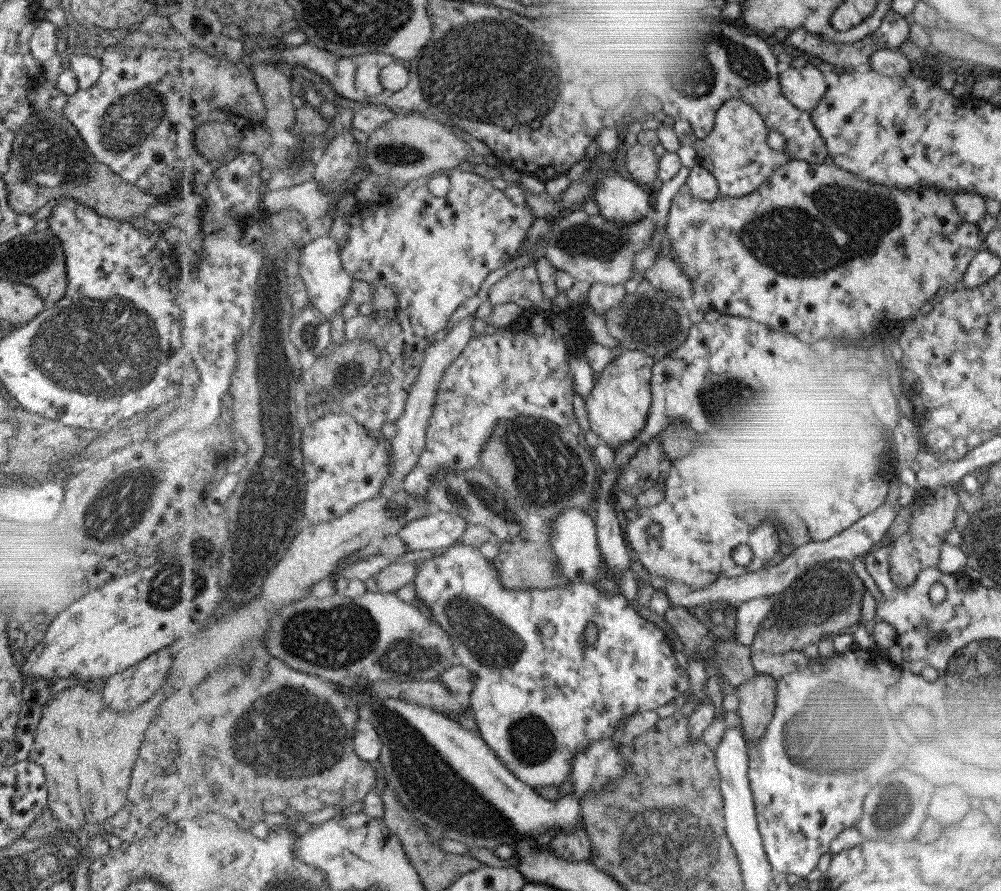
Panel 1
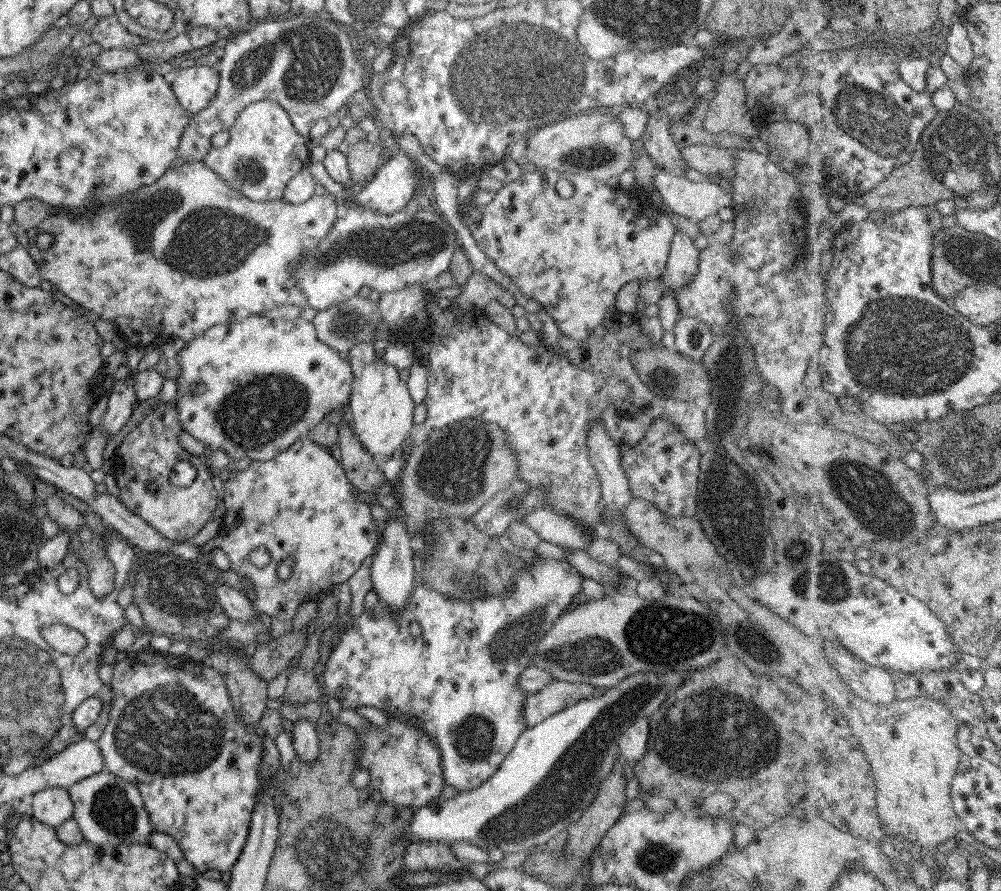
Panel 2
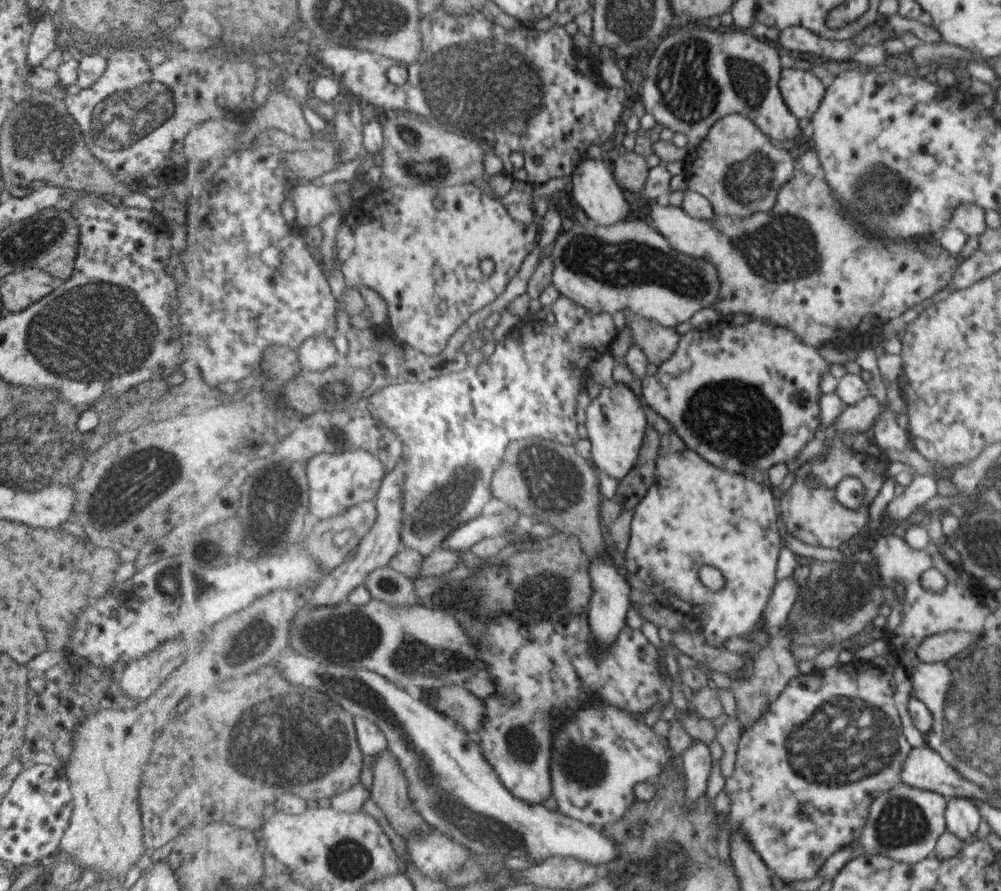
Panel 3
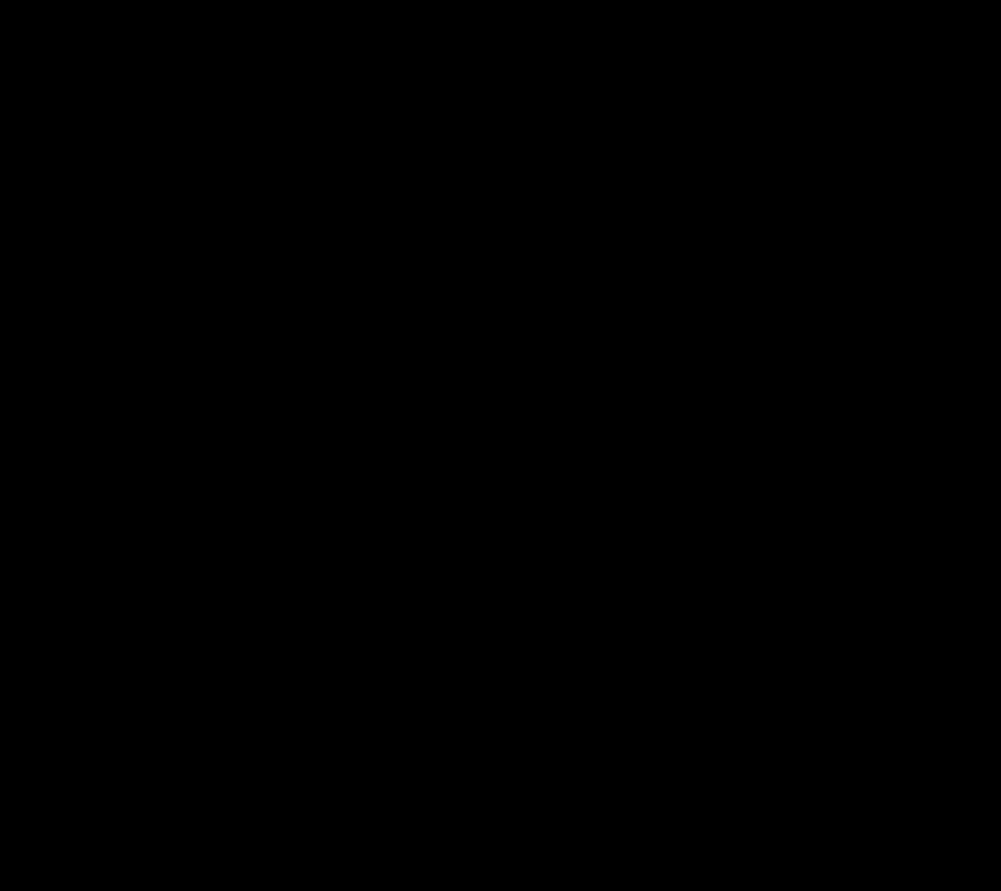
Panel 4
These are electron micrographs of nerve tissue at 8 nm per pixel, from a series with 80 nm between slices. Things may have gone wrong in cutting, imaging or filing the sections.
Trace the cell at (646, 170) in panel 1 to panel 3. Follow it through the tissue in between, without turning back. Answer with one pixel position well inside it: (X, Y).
(634, 172)

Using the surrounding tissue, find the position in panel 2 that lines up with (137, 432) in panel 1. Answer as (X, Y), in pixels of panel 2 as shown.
(863, 432)

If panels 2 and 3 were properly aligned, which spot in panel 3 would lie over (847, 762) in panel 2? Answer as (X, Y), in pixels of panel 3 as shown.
(167, 769)

